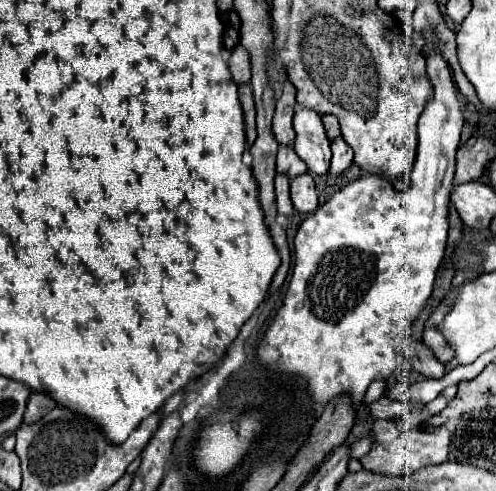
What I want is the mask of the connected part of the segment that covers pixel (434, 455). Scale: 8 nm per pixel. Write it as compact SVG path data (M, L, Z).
M376 421L372 433L374 433L374 447L370 449L368 455L360 459L360 463L368 471L382 473L382 475L412 475L420 467L432 463L438 465L446 461L448 445L450 445L450 431L446 429L446 425L434 431L424 431L420 427L408 429L408 425L402 425L402 421Z

